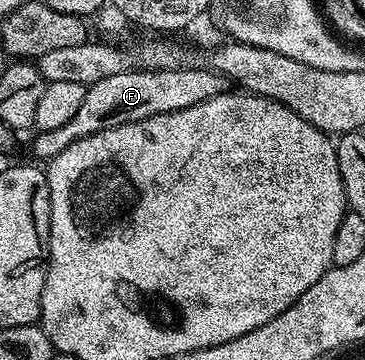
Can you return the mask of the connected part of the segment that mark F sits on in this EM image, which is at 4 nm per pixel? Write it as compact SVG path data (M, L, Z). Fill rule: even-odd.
M166 68L165 70L127 70L118 72L118 76L106 76L106 80L98 80L88 87L78 112L62 128L50 128L39 131L32 142L32 154L36 158L50 160L74 144L74 140L82 140L91 134L97 134L110 128L118 128L122 124L141 122L150 116L158 116L166 112L178 112L182 108L194 108L194 104L206 104L206 100L214 100L214 96L229 93L230 83L226 76L208 68Z

